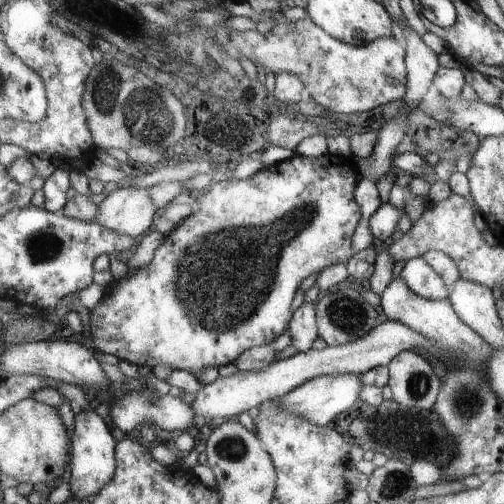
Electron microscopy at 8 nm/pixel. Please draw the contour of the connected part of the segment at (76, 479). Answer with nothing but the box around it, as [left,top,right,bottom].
[70,411,117,500]

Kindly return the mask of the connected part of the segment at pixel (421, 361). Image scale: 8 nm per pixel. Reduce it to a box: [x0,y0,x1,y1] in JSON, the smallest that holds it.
[388,351,442,410]

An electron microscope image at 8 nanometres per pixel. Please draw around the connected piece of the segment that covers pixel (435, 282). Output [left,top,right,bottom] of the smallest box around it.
[400,257,451,300]

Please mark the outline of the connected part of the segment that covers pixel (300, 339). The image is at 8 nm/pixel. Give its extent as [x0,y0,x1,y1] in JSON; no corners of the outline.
[286,302,320,353]

